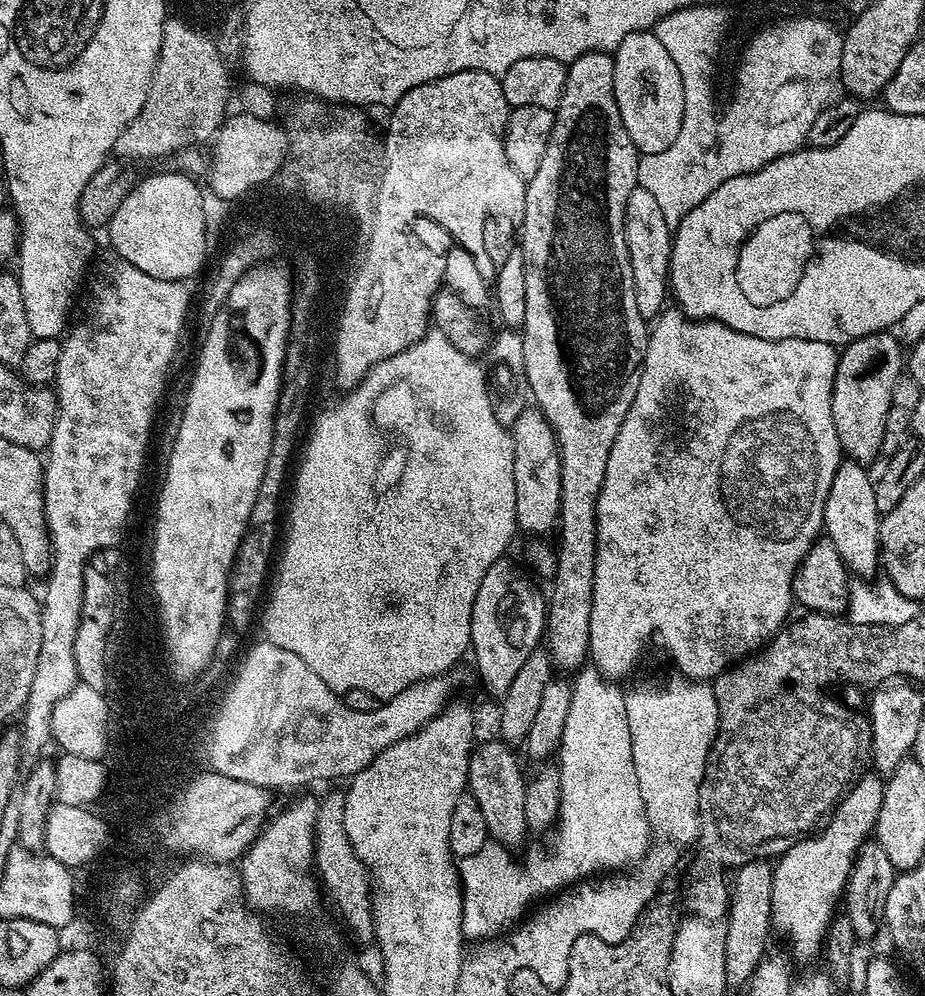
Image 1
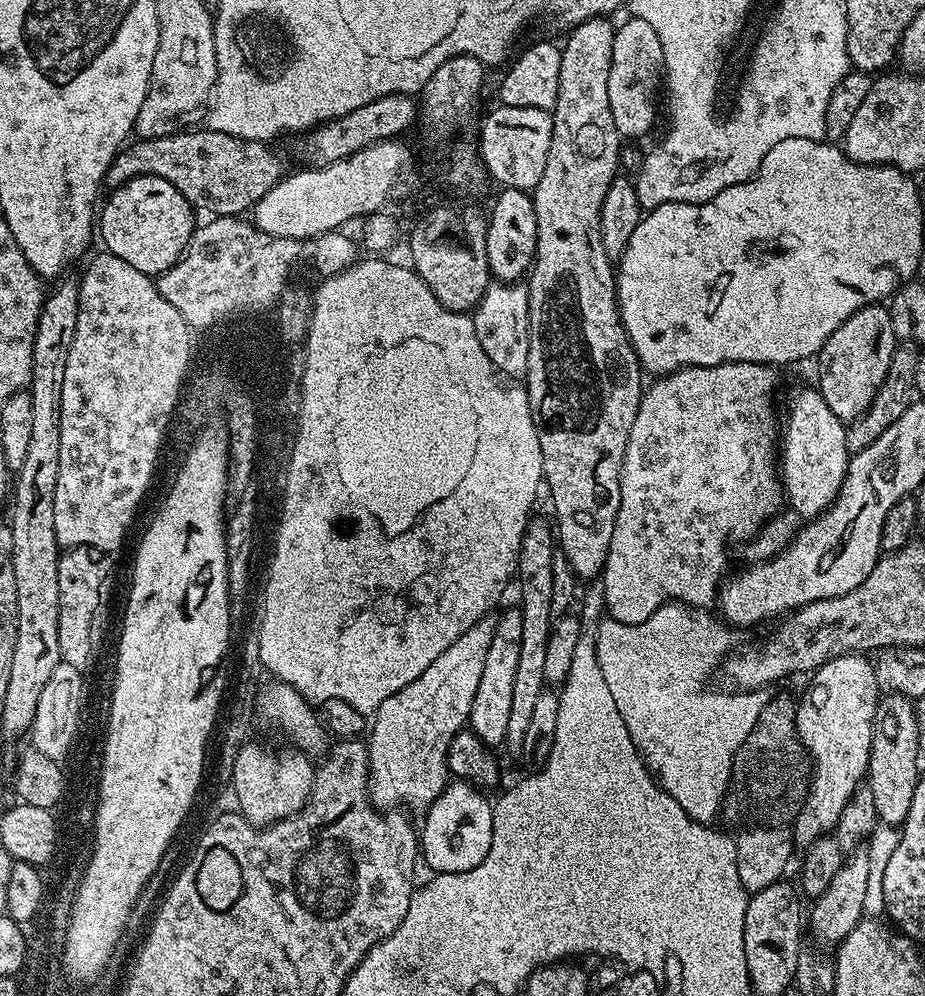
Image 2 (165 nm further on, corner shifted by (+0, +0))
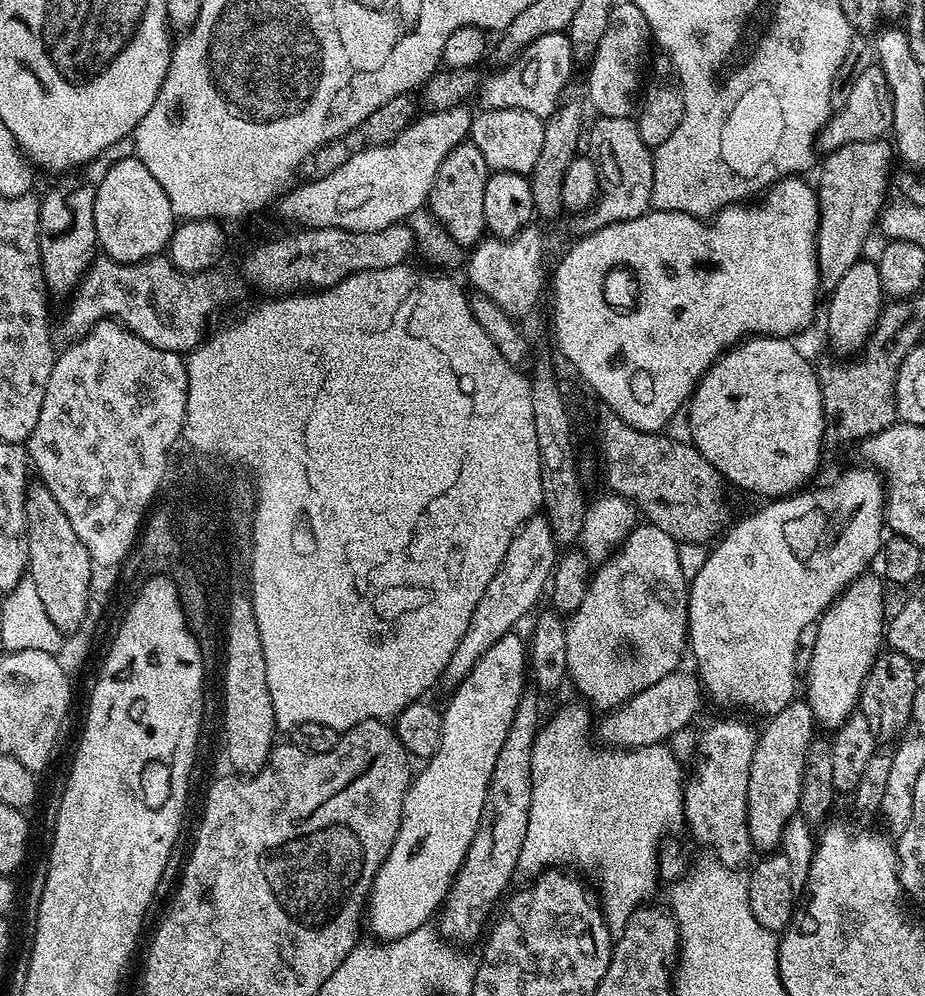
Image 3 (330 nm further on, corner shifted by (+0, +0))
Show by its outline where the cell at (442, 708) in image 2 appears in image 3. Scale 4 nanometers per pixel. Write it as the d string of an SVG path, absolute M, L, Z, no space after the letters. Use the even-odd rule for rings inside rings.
M544 514L531 516L510 542L506 554L502 558L502 566L498 566L498 574L490 578L490 586L486 586L486 594L478 598L478 606L474 606L474 618L470 618L470 626L466 634L462 634L462 642L458 642L458 650L454 650L454 658L446 666L442 684L448 690L454 690L474 670L474 666L498 642L509 635L512 628L536 603L540 595L545 595L550 584L553 568L558 561L558 547L552 537L551 524Z

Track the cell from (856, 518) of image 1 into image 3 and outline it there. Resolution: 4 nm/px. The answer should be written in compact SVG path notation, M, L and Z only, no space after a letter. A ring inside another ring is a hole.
M750 336L733 344L719 356L713 364L706 370L706 374L696 383L696 391L692 393L687 405L688 412L688 432L691 443L695 445L702 456L710 462L711 466L717 468L724 476L729 485L737 484L740 488L745 488L748 492L753 492L756 496L768 496L764 498L783 498L793 495L805 487L804 484L816 472L816 467L820 464L820 448L825 447L824 442L824 407L822 406L822 390L820 389L820 377L813 361L802 358L798 354L796 344L791 339L782 336Z

